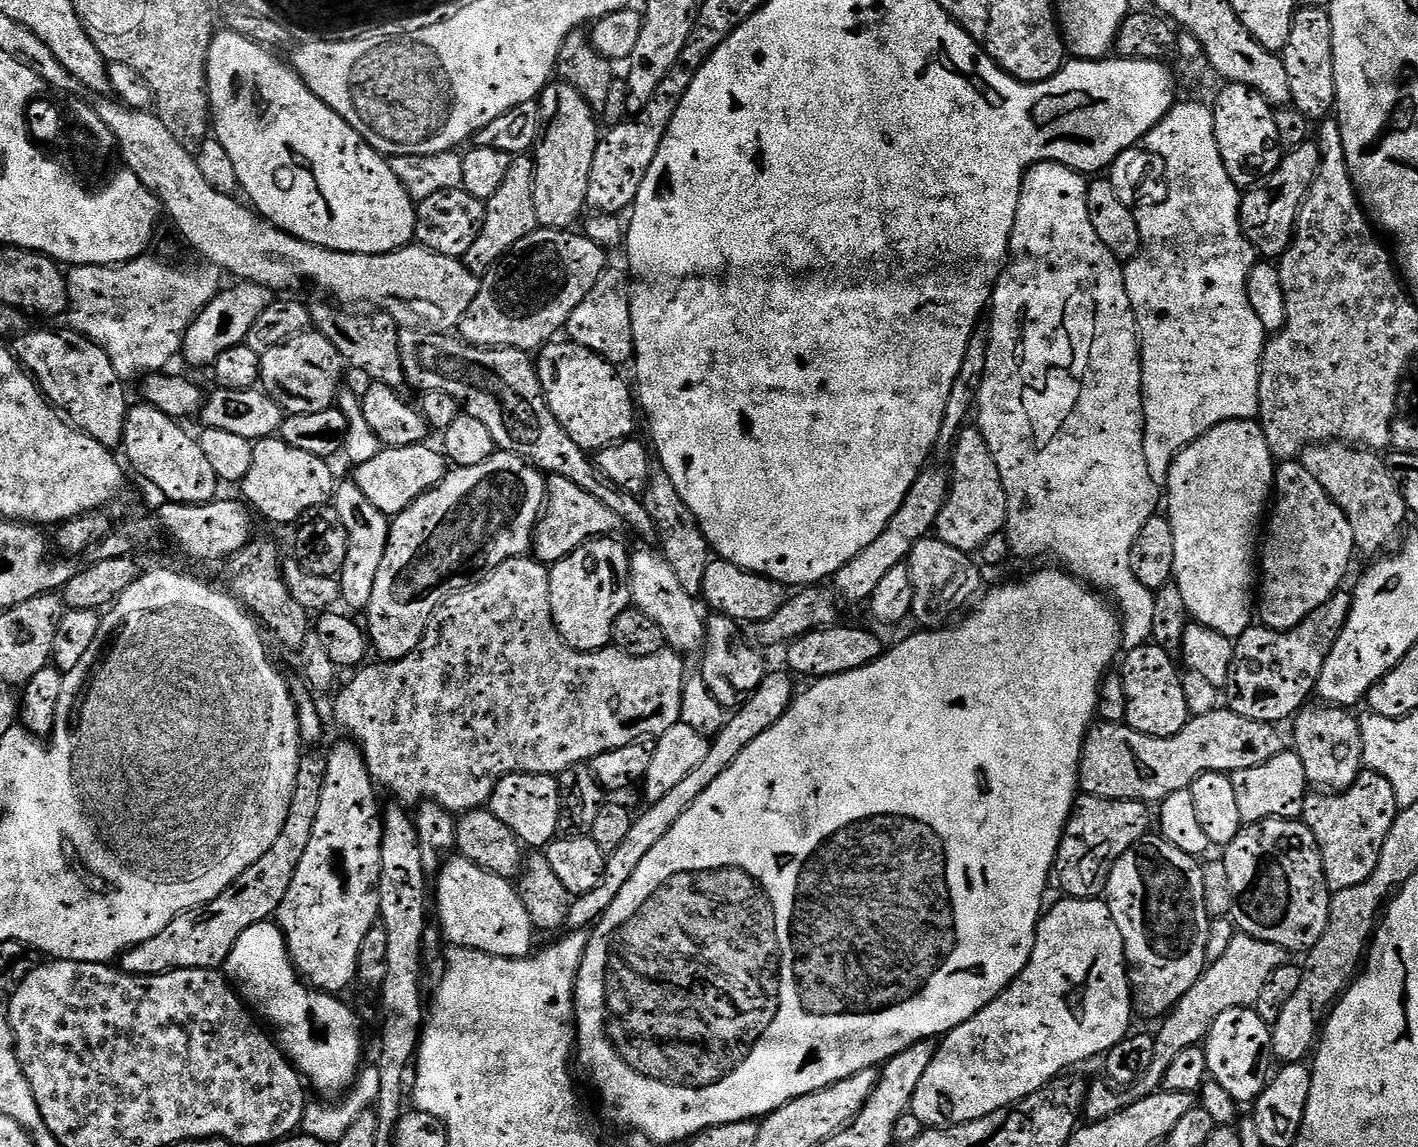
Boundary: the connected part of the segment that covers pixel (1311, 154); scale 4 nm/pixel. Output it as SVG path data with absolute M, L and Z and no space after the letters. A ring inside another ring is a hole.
M1309 142L1285 151L1280 165L1261 182L1240 197L1240 224L1245 238L1264 258L1279 258L1292 245L1296 215L1308 196L1308 188L1320 169L1320 145ZM1273 256L1273 257L1272 257Z

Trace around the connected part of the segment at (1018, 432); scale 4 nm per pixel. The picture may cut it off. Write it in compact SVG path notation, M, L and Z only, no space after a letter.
M1045 162L1043 164L1033 164L1024 174L1024 181L1020 187L1020 197L1018 198L1018 210L1014 218L1014 230L1010 234L1010 242L1008 243L1008 256L1006 263L1000 273L1000 277L996 280L996 289L992 291L992 299L990 301L990 316L992 312L992 329L987 329L988 336L988 353L986 354L985 374L981 380L980 392L975 400L974 421L975 427L982 434L982 438L986 442L986 446L990 450L990 454L994 458L994 466L998 466L998 474L1002 478L1002 486L1004 493L1008 499L1008 523L1006 525L1006 535L1010 546L1012 547L1012 556L1053 556L1053 561L1059 562L1073 576L1084 581L1089 586L1095 586L1097 589L1109 588L1112 591L1111 599L1118 605L1119 615L1122 617L1122 644L1125 649L1131 650L1141 648L1142 645L1149 643L1152 640L1152 631L1154 630L1154 592L1153 589L1142 586L1142 582L1138 582L1138 578L1134 578L1134 574L1130 570L1130 550L1134 546L1134 538L1138 538L1138 533L1141 532L1142 526L1146 526L1146 522L1151 516L1157 515L1158 508L1156 503L1161 503L1161 489L1154 482L1154 478L1150 478L1150 470L1146 466L1146 450L1144 449L1144 395L1142 394L1142 366L1140 365L1140 335L1136 333L1136 319L1134 318L1134 310L1130 306L1130 294L1126 294L1126 282L1124 281L1124 264L1117 260L1116 256L1110 250L1106 250L1106 246L1098 238L1098 234L1094 234L1094 226L1090 222L1090 214L1088 213L1088 185L1089 181L1085 179L1081 173L1068 167L1063 162Z

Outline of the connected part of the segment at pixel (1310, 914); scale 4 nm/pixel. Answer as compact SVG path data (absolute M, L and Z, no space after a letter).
M1303 819L1245 824L1223 852L1235 927L1245 936L1282 946L1292 954L1311 950L1328 925L1332 892L1324 877L1320 847Z

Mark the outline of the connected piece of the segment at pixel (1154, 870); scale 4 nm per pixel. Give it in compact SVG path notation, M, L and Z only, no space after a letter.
M1145 838L1126 850L1112 868L1104 896L1124 943L1124 958L1137 1017L1163 1018L1209 963L1206 954L1210 917L1202 894L1201 861L1182 854L1163 838Z

